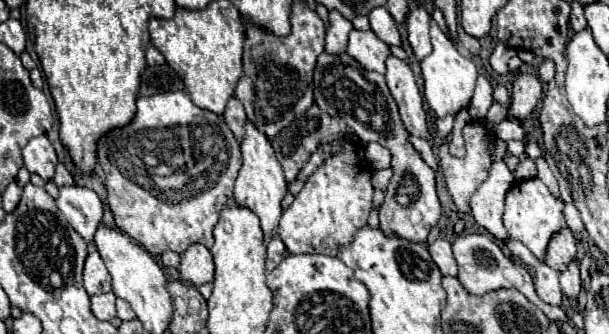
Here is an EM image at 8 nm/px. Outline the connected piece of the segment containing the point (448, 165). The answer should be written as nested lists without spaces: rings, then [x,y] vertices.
[[[469,123],[465,125],[463,129],[463,137],[465,137],[465,157],[463,159],[457,159],[453,155],[449,155],[447,151],[447,143],[441,145],[437,149],[437,157],[439,157],[439,165],[441,165],[441,171],[445,173],[445,179],[447,179],[447,189],[455,201],[455,205],[469,213],[469,197],[477,191],[477,187],[487,179],[487,171],[491,167],[491,159],[489,159],[489,153],[487,153],[487,141],[489,141],[489,131],[485,127],[481,127],[479,123]]]

